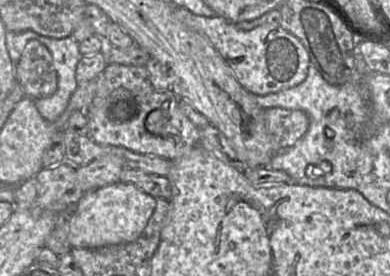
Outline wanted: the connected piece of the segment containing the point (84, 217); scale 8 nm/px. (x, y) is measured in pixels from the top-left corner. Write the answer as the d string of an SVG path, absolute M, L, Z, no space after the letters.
M121 181L86 192L76 203L69 221L71 248L92 249L136 240L143 233L156 203L156 198Z

